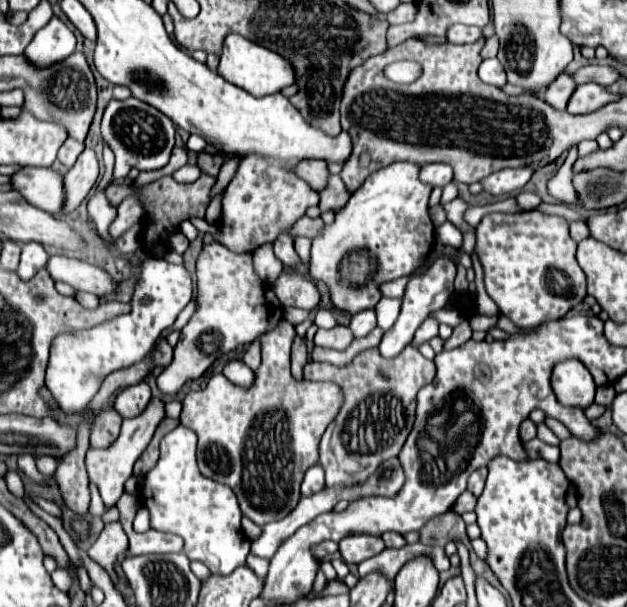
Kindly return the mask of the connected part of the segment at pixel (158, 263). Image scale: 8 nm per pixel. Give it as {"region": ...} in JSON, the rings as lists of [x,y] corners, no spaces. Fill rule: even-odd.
{"region":[[[150,257],[142,263],[142,277],[136,283],[130,303],[132,311],[128,315],[118,315],[90,329],[58,335],[50,347],[46,387],[62,411],[74,413],[84,409],[108,373],[140,361],[150,351],[158,335],[174,325],[178,313],[190,303],[192,295],[192,279],[184,265],[174,265],[164,259]],[[144,299],[150,299],[150,303],[142,303]]]}

